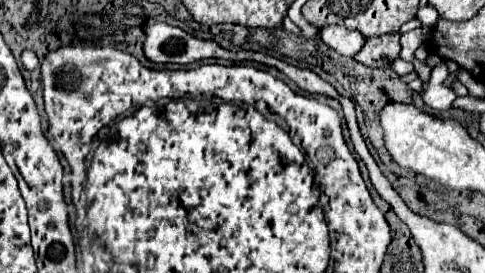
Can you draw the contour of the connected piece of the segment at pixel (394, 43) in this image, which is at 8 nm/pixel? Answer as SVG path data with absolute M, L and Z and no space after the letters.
M386 34L386 36L374 36L366 38L366 44L362 50L354 56L356 62L362 62L370 68L390 66L394 58L400 54L400 34Z

